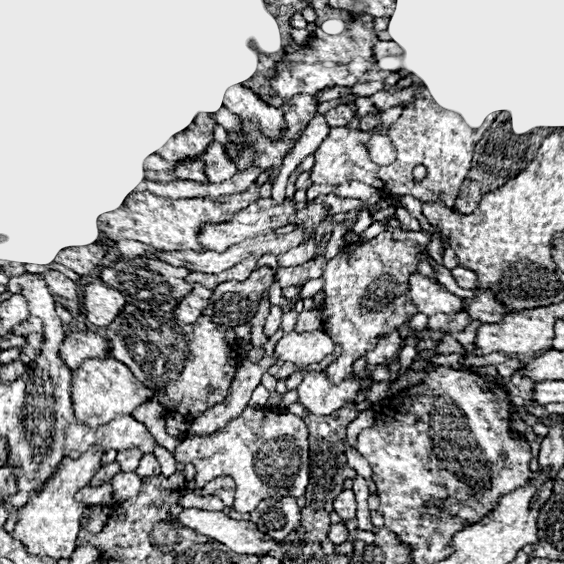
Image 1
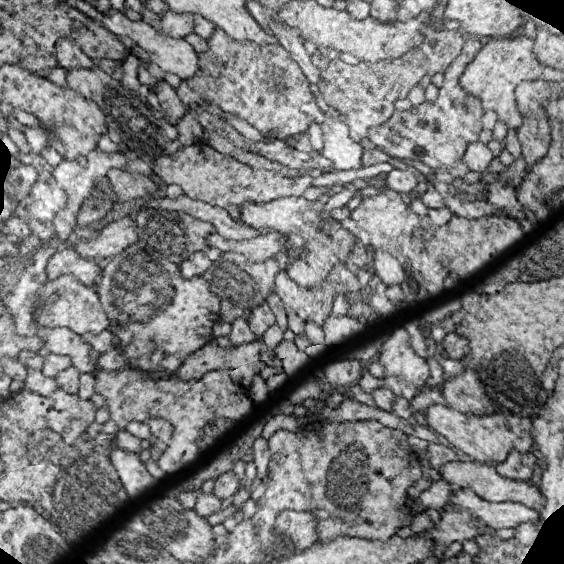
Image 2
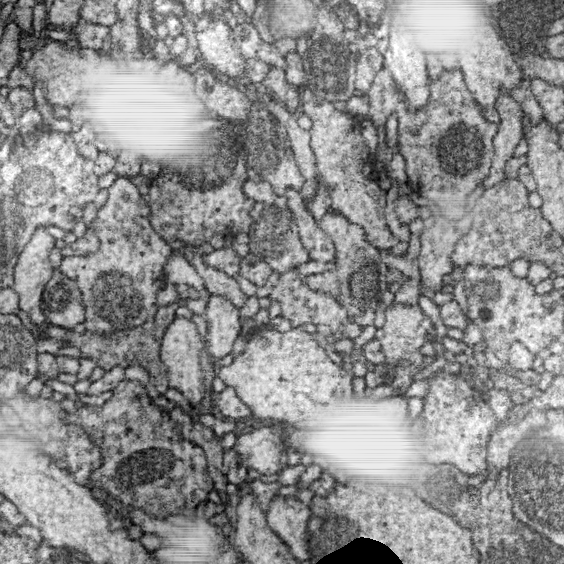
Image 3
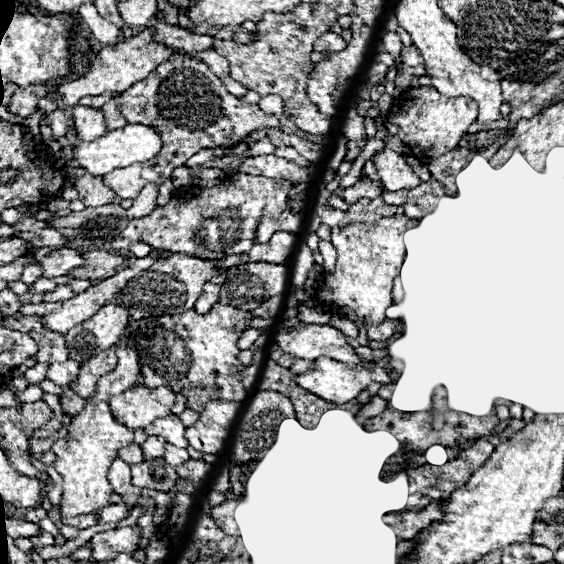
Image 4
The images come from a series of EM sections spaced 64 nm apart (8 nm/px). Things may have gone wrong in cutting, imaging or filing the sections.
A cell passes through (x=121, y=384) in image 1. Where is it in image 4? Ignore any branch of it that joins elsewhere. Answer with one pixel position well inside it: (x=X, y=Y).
(x=140, y=405)

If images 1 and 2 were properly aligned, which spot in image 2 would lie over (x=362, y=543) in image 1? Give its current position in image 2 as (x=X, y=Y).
(x=219, y=526)

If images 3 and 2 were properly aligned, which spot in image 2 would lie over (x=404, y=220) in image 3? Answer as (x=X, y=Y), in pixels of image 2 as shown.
(x=299, y=162)

